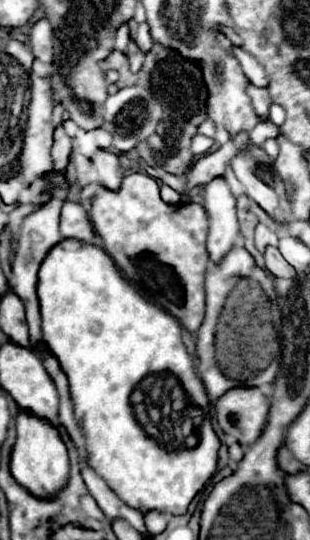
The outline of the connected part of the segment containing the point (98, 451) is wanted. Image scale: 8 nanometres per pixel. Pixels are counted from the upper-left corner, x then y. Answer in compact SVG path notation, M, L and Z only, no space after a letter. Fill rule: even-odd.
M63 240L61 244L57 244L57 248L53 248L53 252L49 252L49 256L45 256L39 270L37 294L41 302L43 340L45 344L49 344L49 348L53 348L53 354L61 360L61 368L65 368L65 374L69 378L75 420L85 438L89 466L109 484L109 488L113 488L113 492L127 506L143 514L151 510L169 512L175 516L185 514L191 500L215 474L221 442L213 426L209 424L211 408L195 406L209 404L209 400L205 400L207 394L203 380L195 374L193 360L185 344L181 342L181 324L155 304L147 302L139 292L135 292L129 282L123 280L113 260L109 260L109 256L99 246L81 244L79 240ZM177 444L195 448L193 452L177 452L177 456L169 456L167 448Z

